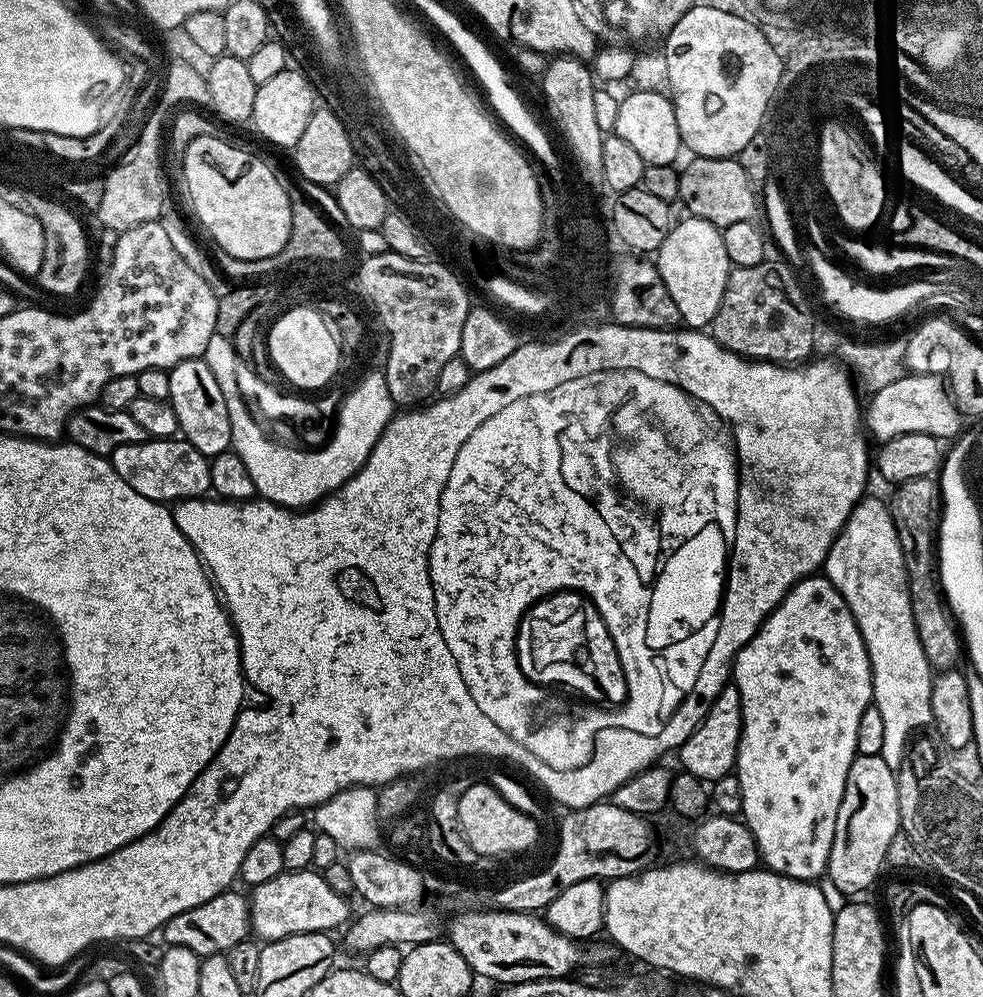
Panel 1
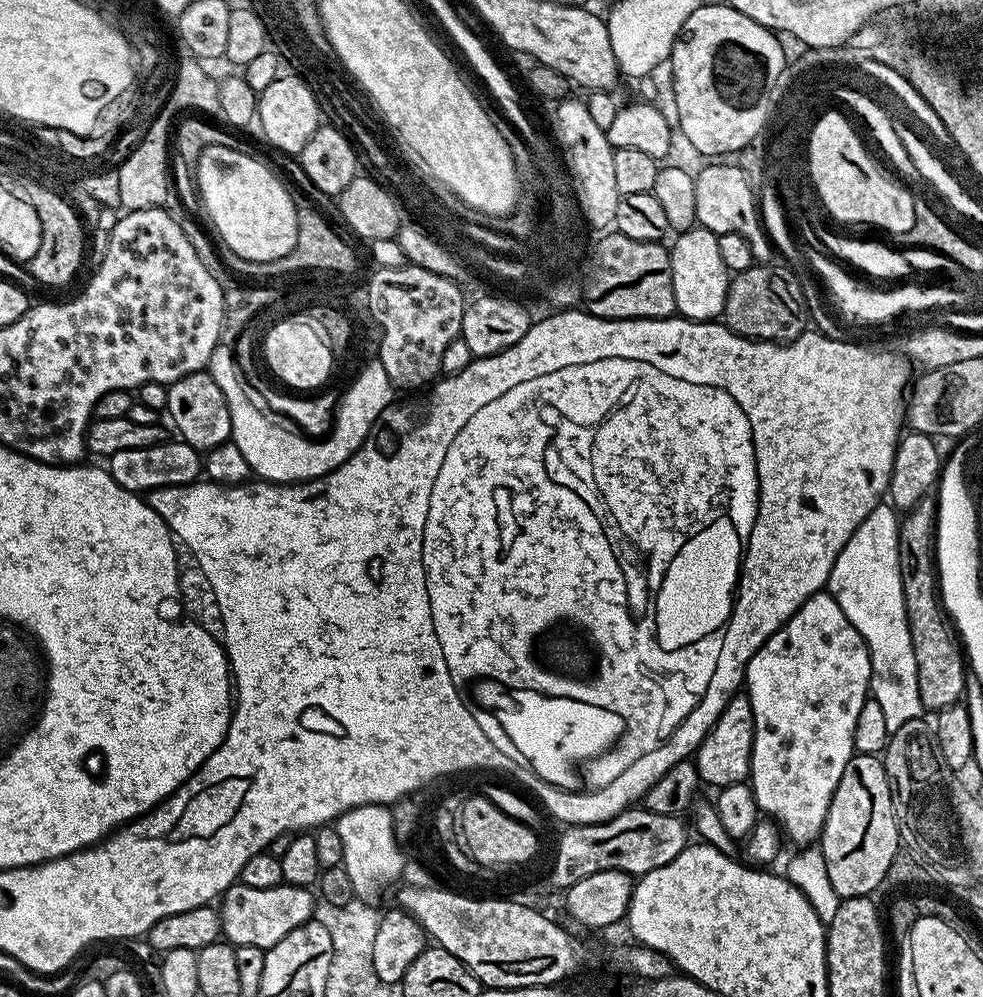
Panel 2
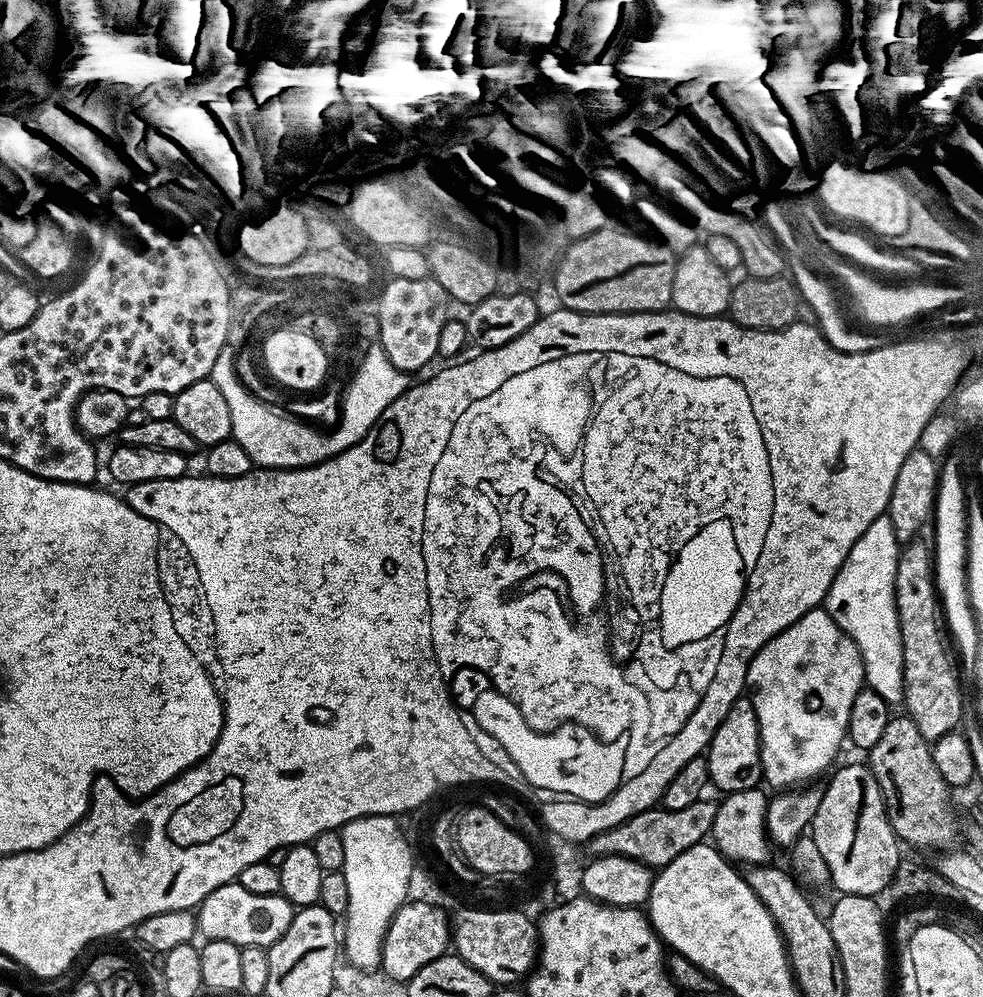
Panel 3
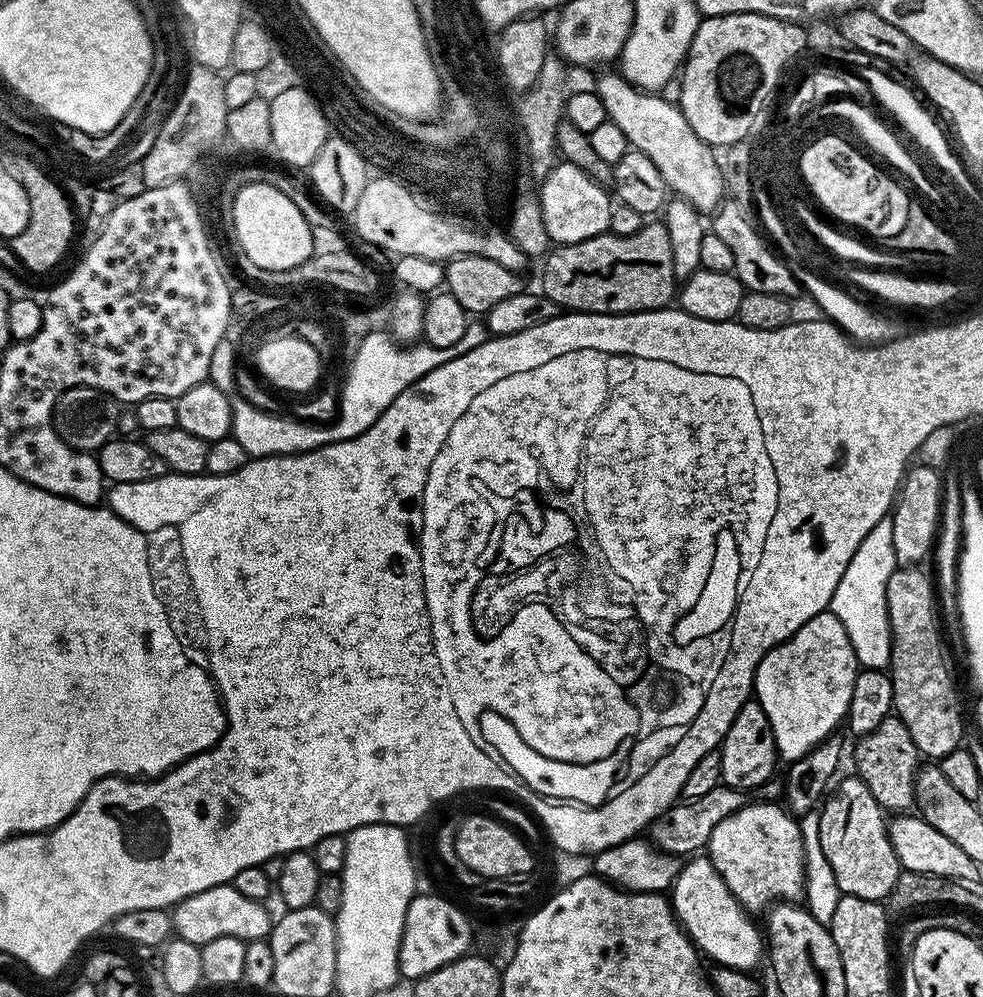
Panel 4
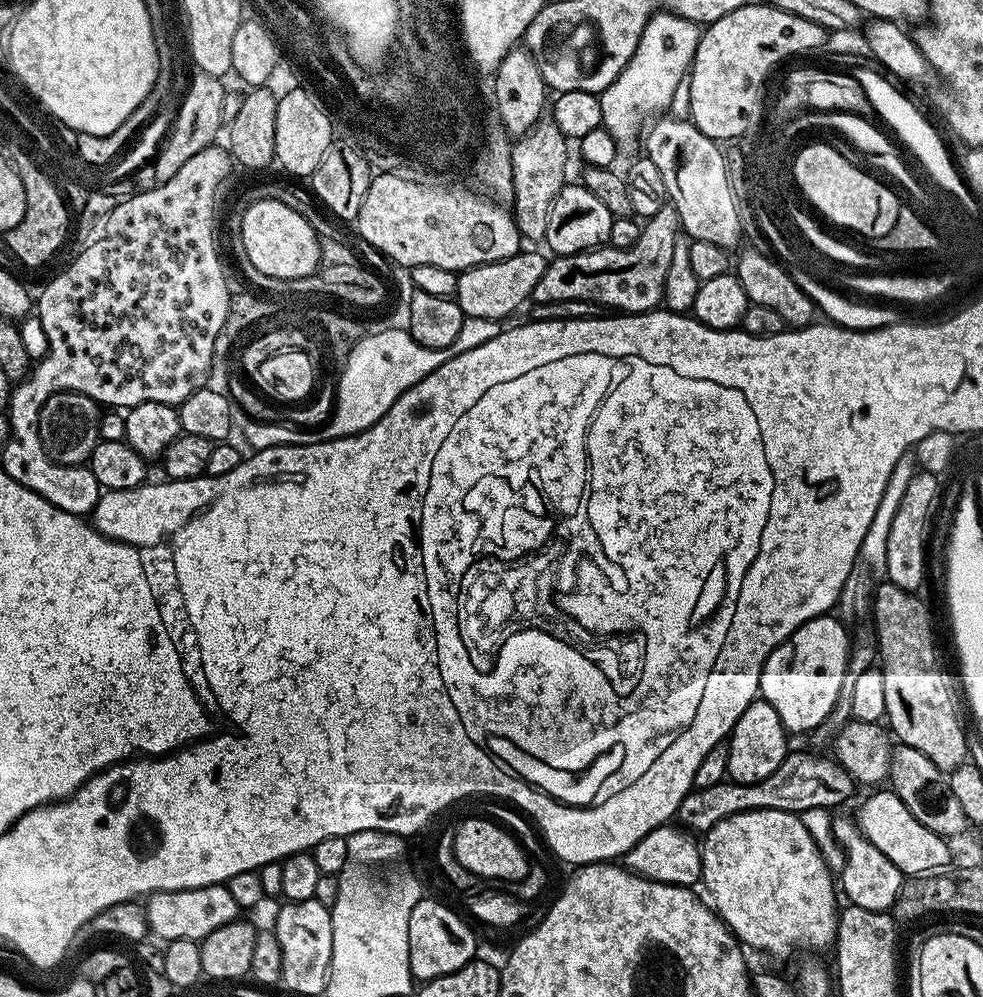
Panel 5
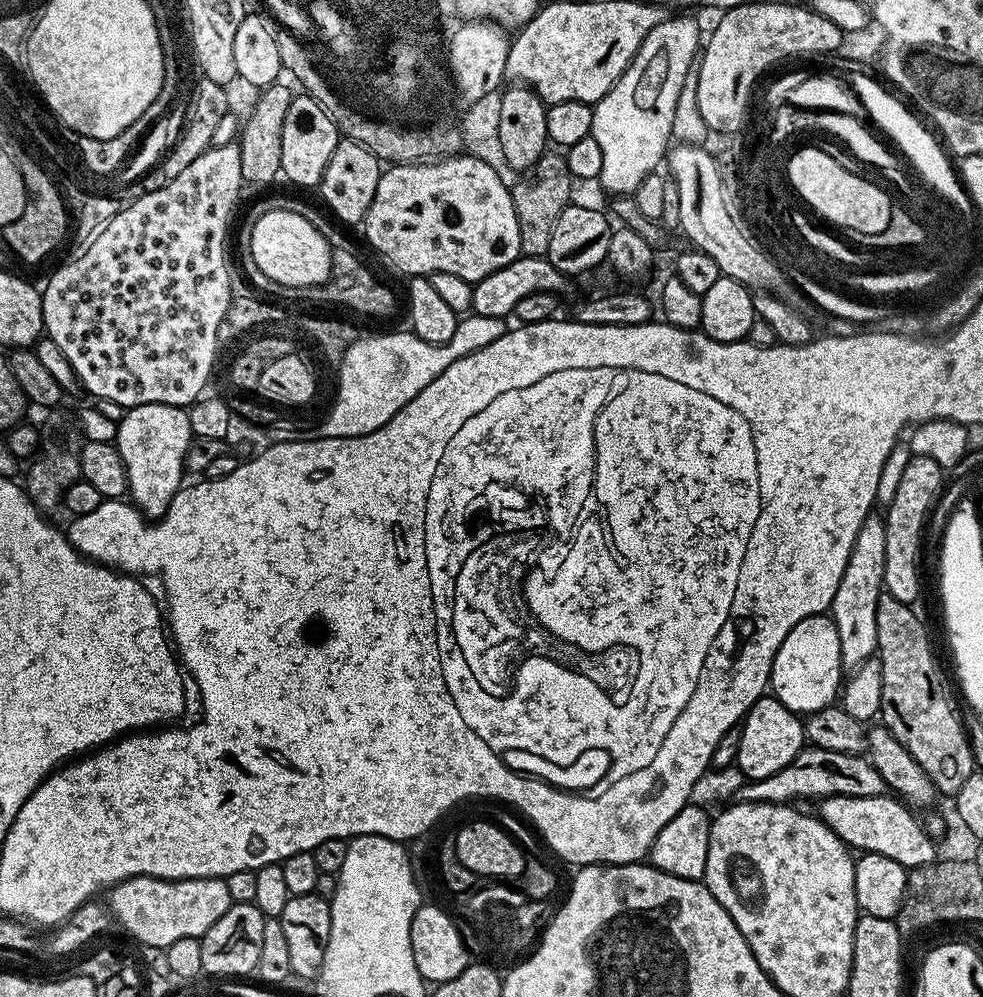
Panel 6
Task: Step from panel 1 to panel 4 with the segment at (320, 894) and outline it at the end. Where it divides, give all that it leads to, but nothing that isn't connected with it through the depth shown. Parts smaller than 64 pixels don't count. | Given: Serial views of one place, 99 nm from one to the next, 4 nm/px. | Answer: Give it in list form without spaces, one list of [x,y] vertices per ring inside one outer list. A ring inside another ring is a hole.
[[[231,883],[219,884],[210,890],[202,890],[190,898],[181,900],[171,909],[175,935],[186,942],[201,945],[214,938],[233,936],[245,942],[263,940],[271,933],[274,916],[264,909],[265,905],[254,898],[238,894]]]

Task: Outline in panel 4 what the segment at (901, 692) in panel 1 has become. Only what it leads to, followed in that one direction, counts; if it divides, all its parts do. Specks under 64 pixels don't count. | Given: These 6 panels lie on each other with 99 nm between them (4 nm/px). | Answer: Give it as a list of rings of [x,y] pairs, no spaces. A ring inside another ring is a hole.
[[[886,518],[878,522],[878,526],[874,526],[866,538],[862,538],[862,546],[854,550],[854,558],[850,558],[846,574],[842,574],[838,590],[834,590],[830,611],[838,618],[838,622],[842,622],[842,630],[846,630],[846,638],[850,638],[850,646],[861,669],[884,670],[892,663],[892,631],[886,606],[886,582],[890,582],[897,567],[894,558],[894,526],[891,519]]]

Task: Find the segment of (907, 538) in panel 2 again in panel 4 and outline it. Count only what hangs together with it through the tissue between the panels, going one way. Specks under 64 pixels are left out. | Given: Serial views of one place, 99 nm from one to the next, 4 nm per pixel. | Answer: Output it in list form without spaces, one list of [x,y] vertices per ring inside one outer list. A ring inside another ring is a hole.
[[[920,566],[897,567],[890,582],[886,582],[886,606],[892,631],[892,706],[895,715],[910,732],[917,753],[921,757],[943,758],[961,747],[964,720],[960,717],[960,704],[956,701],[952,676],[944,665],[940,624],[936,621],[937,589],[933,577],[928,577],[924,570]]]

